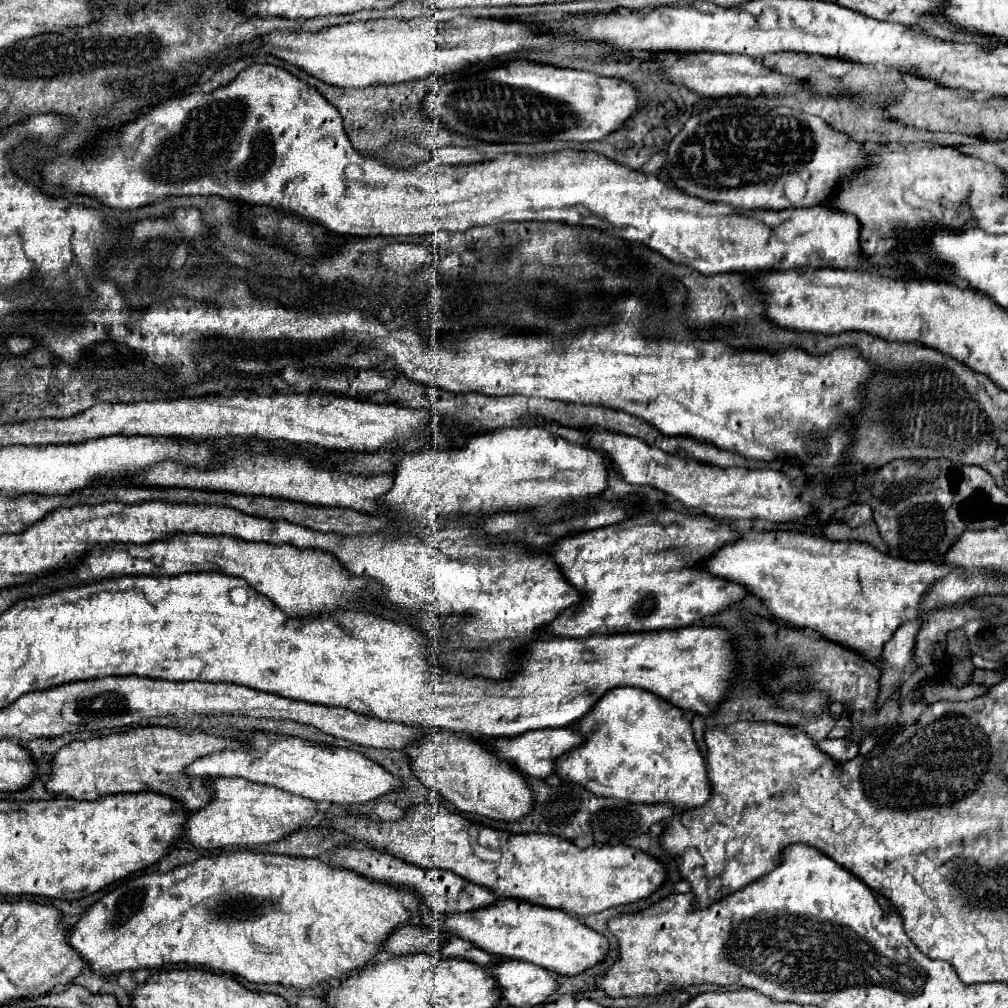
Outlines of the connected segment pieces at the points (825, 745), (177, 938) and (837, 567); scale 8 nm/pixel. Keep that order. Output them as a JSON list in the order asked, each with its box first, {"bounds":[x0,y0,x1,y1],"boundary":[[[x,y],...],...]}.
[{"bounds":[816,739,858,765],"boundary":[[[822,739],[816,745],[822,753],[832,757],[838,765],[844,765],[846,761],[850,761],[858,755],[858,745],[848,739]]]},{"bounds":[68,851,420,989],"boundary":[[[232,851],[232,853],[220,853],[214,857],[200,857],[198,861],[190,865],[176,867],[168,873],[152,873],[152,875],[140,875],[136,879],[128,879],[120,887],[106,893],[100,901],[96,901],[82,917],[80,921],[68,931],[68,945],[76,949],[86,963],[90,973],[98,975],[120,975],[124,971],[138,971],[138,969],[154,969],[164,963],[188,963],[222,971],[226,975],[236,975],[252,983],[282,983],[286,987],[296,989],[308,989],[320,981],[338,979],[348,971],[354,971],[358,967],[364,967],[372,961],[372,957],[378,953],[378,947],[388,937],[392,929],[396,929],[400,923],[408,921],[412,913],[420,909],[420,901],[412,901],[412,897],[404,897],[404,893],[392,893],[392,889],[384,889],[382,885],[372,885],[372,881],[364,881],[364,877],[356,877],[348,873],[348,869],[328,869],[324,861],[320,859],[304,859],[304,857],[288,857],[288,855],[270,855],[270,853],[252,853],[252,851]]]},{"bounds":[698,531,948,659],"boundary":[[[742,531],[734,543],[722,545],[712,557],[698,565],[702,571],[734,581],[748,589],[774,617],[792,627],[812,627],[830,641],[838,641],[848,649],[880,659],[882,645],[894,635],[898,625],[916,619],[922,595],[932,585],[948,573],[948,567],[934,561],[906,561],[902,557],[880,553],[868,543],[858,541],[830,541],[818,533],[806,531]]]}]

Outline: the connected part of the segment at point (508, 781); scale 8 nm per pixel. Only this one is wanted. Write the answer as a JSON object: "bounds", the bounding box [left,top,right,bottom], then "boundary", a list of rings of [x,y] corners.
{"bounds":[408,731,532,821],"boundary":[[[438,731],[432,735],[432,741],[424,741],[424,745],[408,749],[408,755],[412,757],[414,775],[430,789],[442,793],[444,799],[460,811],[490,819],[516,821],[532,809],[532,793],[524,783],[524,777],[506,761],[496,761],[492,753],[484,753],[476,741],[468,741],[468,735]]]}

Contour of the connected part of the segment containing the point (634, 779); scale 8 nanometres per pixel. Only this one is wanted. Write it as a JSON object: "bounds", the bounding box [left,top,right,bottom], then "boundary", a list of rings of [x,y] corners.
{"bounds":[554,689,710,807],"boundary":[[[612,689],[586,713],[588,717],[578,719],[570,729],[582,733],[584,743],[566,751],[554,761],[554,773],[562,781],[582,785],[596,797],[616,797],[636,803],[672,803],[680,807],[698,807],[708,799],[710,785],[706,777],[706,763],[694,743],[690,721],[684,717],[684,711],[644,693],[642,689]]]}

